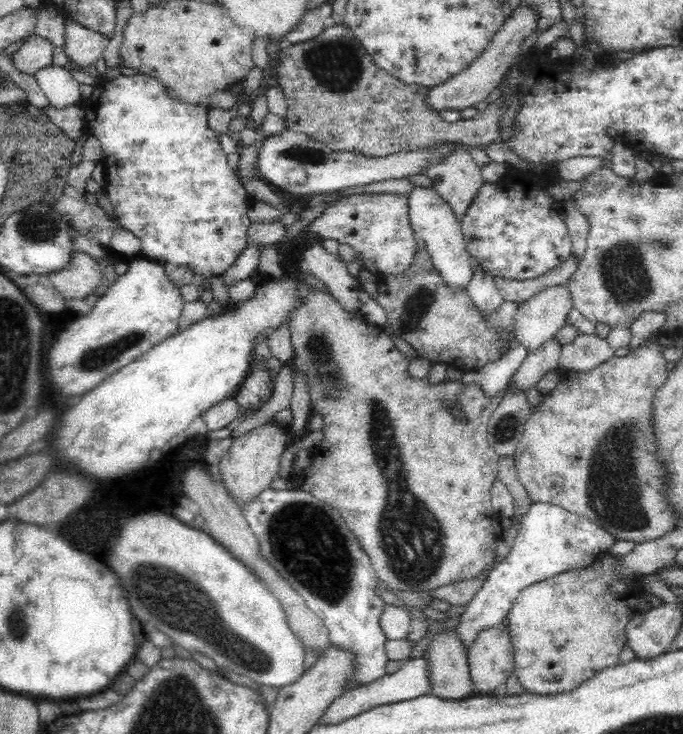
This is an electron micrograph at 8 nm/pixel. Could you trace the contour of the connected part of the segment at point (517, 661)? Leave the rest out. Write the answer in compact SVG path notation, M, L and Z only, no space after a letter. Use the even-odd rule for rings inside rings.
M602 555L592 565L569 570L535 582L520 591L507 614L510 641L513 646L513 669L525 692L544 696L573 691L594 678L603 668L620 662L620 651L627 644L626 625L642 608L636 602L645 590L638 579L622 582L617 572L621 555Z

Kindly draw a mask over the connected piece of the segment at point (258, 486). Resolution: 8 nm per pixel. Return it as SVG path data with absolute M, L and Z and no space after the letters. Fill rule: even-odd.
M273 422L233 438L231 447L218 465L221 482L236 504L251 504L270 487L270 482L278 477L280 455L286 450L286 446L288 446L288 427Z

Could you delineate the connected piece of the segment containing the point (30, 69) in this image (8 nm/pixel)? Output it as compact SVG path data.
M38 35L28 37L10 51L13 53L14 64L21 73L34 76L37 70L53 65L54 45Z

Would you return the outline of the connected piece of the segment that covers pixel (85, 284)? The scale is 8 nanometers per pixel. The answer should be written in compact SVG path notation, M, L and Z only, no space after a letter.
M76 251L68 266L48 277L65 299L85 299L99 285L102 265L88 253Z

